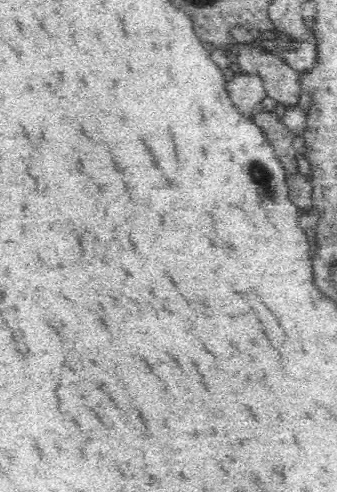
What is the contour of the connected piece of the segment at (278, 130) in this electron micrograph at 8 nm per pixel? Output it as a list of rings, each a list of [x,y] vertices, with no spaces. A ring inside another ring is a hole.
[[[259,109],[250,119],[261,128],[262,134],[272,145],[277,159],[283,162],[283,166],[293,168],[295,166],[294,134],[288,126],[273,111],[265,112]]]

